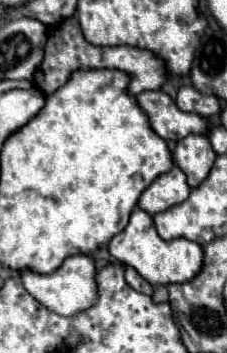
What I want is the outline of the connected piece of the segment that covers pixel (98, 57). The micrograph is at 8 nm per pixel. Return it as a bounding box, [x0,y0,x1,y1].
[33,17,167,97]

